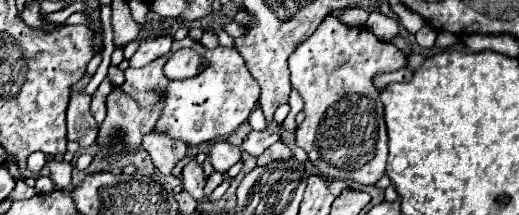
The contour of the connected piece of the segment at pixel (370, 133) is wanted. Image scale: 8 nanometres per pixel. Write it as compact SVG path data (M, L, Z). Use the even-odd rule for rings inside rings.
M327 16L319 28L289 56L291 86L303 100L305 122L297 128L297 146L307 152L307 158L329 180L355 180L359 184L375 184L385 174L387 164L387 128L383 118L383 104L373 86L373 76L379 72L393 72L403 68L407 56L391 42L381 42L365 28L349 28L335 16Z

